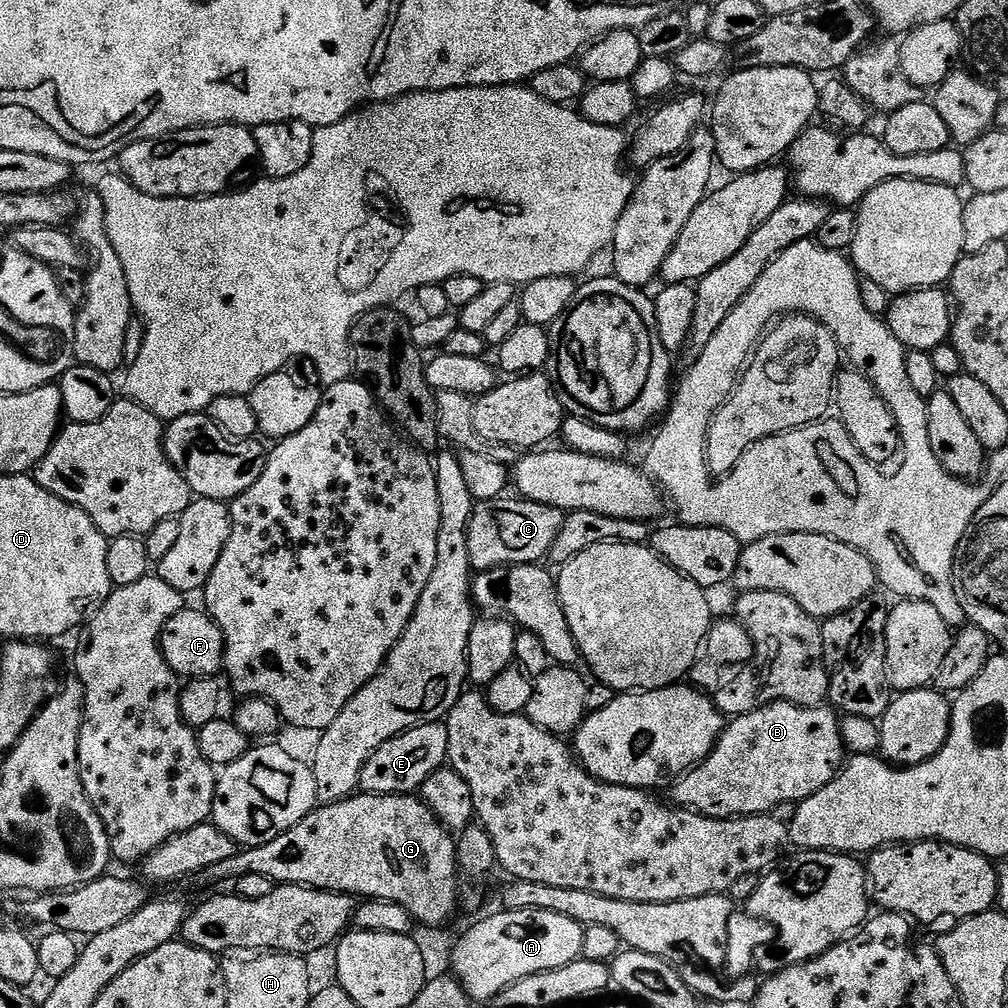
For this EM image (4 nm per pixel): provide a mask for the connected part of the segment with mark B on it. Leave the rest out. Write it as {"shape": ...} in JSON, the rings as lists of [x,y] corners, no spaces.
{"shape":[[[768,704],[749,716],[737,716],[721,732],[720,740],[708,757],[673,783],[676,785],[672,788],[671,803],[715,820],[768,814],[782,806],[782,802],[799,805],[801,800],[825,788],[845,763],[846,749],[840,724],[841,717],[828,706],[800,708],[797,704]]]}

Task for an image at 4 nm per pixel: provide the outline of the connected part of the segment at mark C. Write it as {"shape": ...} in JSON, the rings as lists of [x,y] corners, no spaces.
{"shape":[[[523,498],[508,499],[473,503],[472,517],[468,523],[468,546],[470,562],[476,572],[543,561],[543,556],[545,559],[552,551],[554,538],[558,538],[558,530],[562,530],[565,513],[560,509]]]}

